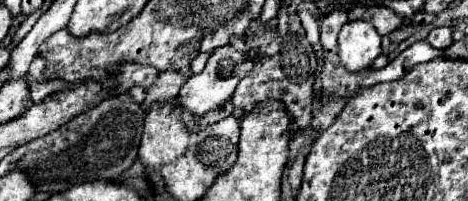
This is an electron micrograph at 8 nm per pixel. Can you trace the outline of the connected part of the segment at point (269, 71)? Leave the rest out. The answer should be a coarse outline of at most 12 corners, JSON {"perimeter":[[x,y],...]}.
{"perimeter":[[253,19],[233,115],[275,99],[313,135],[313,47]]}

